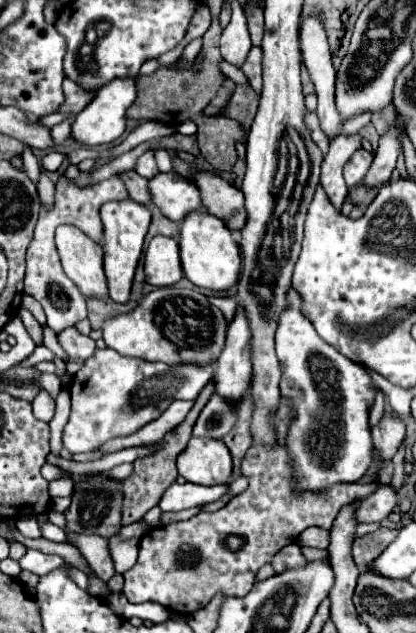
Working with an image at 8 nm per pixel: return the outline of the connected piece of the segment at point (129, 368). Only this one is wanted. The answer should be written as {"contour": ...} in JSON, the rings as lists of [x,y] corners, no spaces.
{"contour":[[[109,347],[95,349],[69,385],[71,415],[63,429],[63,447],[71,453],[87,453],[99,449],[109,439],[133,435],[157,419],[173,401],[195,399],[211,377],[213,365],[209,369],[197,369],[193,365],[171,367],[165,363],[127,359]]]}

